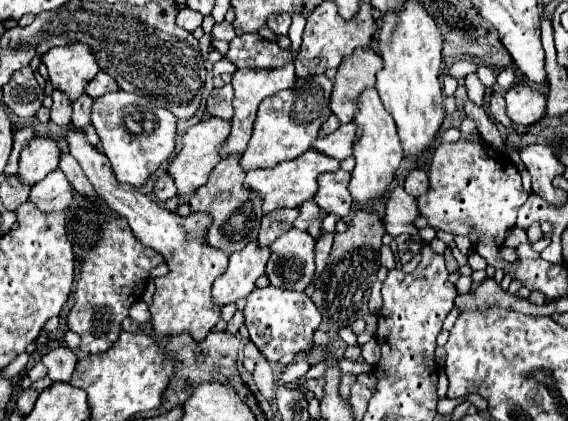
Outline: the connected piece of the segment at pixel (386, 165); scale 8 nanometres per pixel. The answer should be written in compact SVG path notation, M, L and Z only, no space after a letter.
M368 88L358 96L358 112L352 122L356 124L356 140L352 144L352 148L354 148L352 156L356 160L356 166L352 170L350 194L356 202L366 204L366 202L380 198L388 190L404 152L400 146L394 118L384 110L376 88Z

